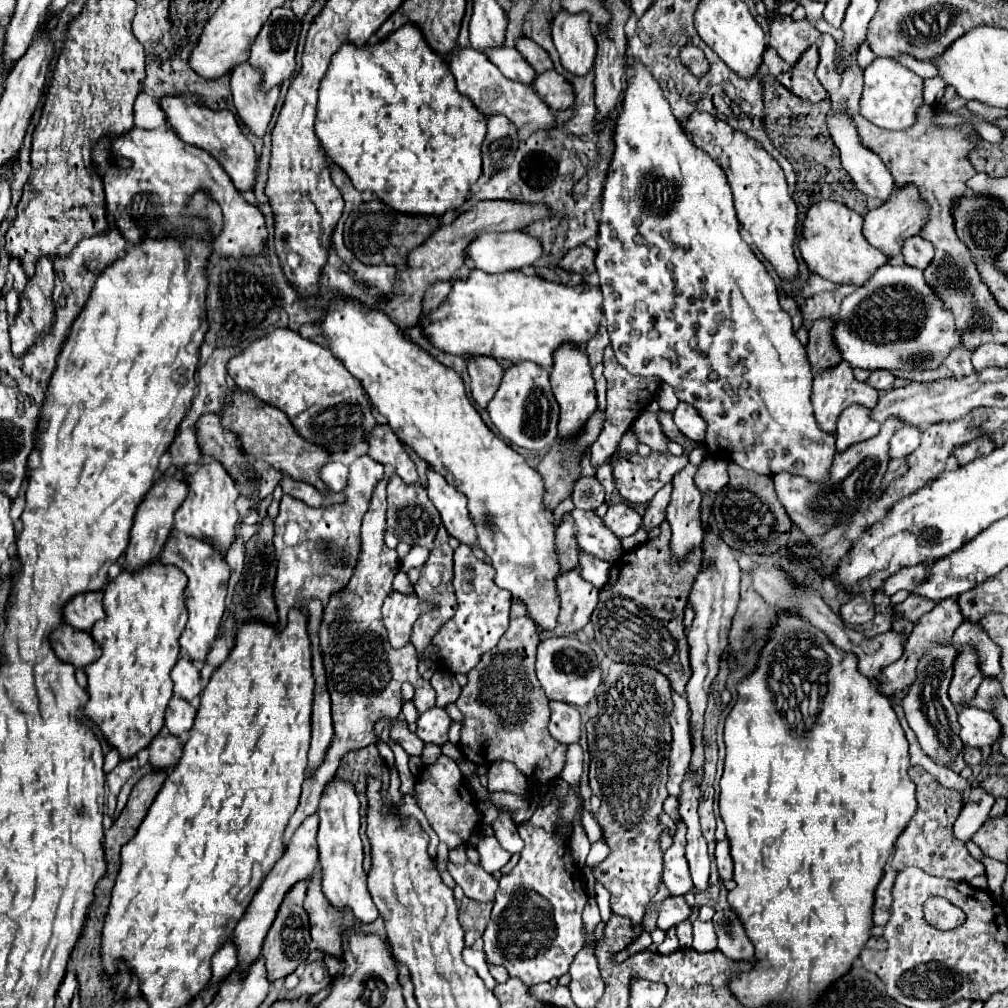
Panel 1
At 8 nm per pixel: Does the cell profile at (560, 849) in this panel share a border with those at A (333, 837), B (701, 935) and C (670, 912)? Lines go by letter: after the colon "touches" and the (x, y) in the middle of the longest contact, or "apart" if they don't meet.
A: apart
B: apart
C: apart

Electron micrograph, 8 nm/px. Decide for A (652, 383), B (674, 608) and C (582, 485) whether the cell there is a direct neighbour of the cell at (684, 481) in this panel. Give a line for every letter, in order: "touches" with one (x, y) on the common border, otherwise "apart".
A: apart
B: touches (669, 545)
C: apart

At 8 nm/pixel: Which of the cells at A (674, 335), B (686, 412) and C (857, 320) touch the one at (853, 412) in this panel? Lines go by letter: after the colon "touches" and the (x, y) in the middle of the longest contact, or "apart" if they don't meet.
A: touches (835, 442)
B: apart
C: apart

